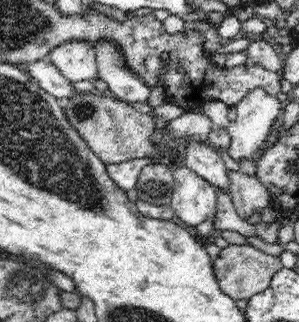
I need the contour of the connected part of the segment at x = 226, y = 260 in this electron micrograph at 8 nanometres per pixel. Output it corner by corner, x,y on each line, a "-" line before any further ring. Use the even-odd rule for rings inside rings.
229,245
223,248
213,262
213,272
221,290
233,300
249,300
258,292
269,288
272,276
283,268
279,257
264,254
251,245

